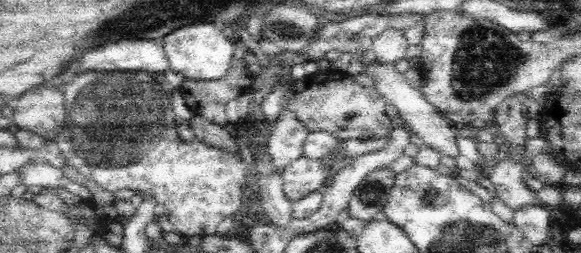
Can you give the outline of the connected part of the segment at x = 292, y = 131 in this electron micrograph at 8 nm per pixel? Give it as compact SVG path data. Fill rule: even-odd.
M286 101L286 106L280 110L273 123L268 143L272 162L280 173L290 162L301 157L301 145L308 132L292 108L288 108Z

